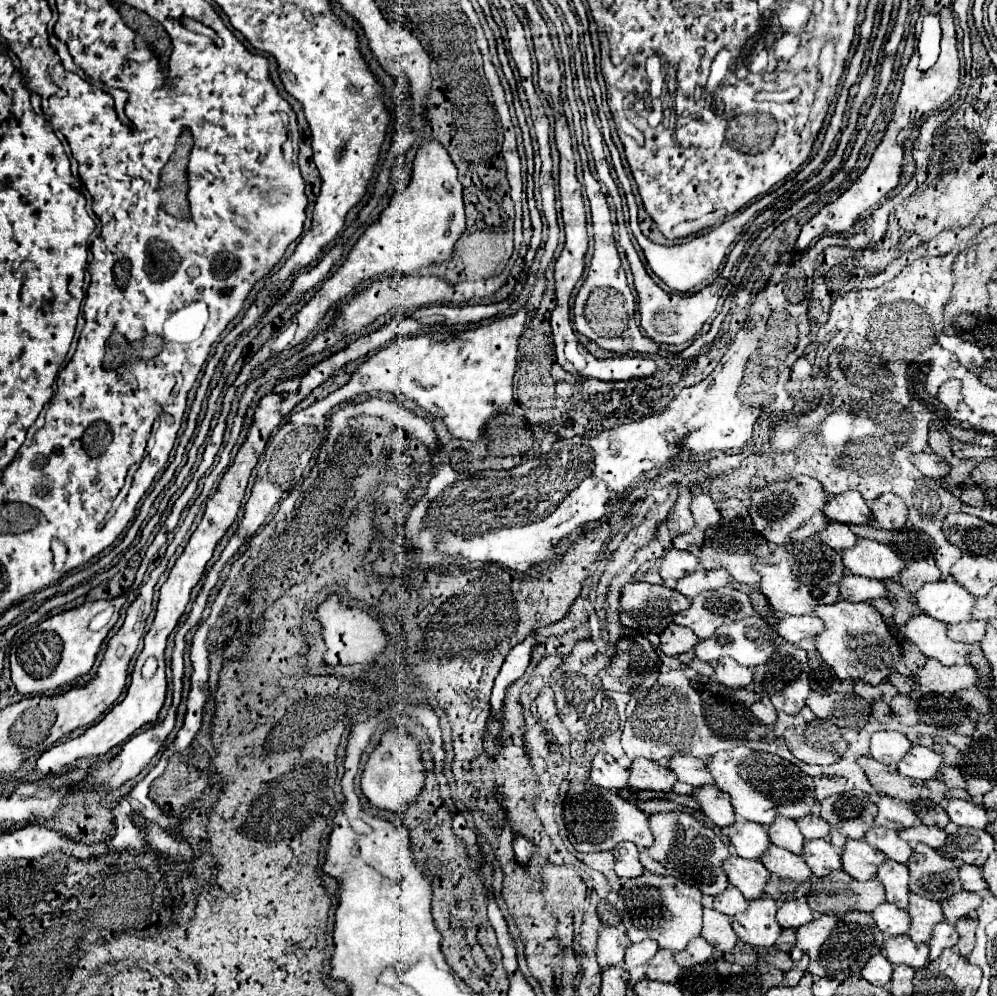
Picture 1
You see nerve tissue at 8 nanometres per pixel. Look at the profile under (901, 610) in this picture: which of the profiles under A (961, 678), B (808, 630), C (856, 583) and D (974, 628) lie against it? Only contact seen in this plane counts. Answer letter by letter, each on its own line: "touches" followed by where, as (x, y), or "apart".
A: apart
B: apart
C: touches (885, 587)
D: apart

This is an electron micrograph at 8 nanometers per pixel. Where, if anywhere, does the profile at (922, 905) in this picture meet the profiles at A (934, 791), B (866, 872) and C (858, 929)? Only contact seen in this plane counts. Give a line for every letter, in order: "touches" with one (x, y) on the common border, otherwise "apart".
A: apart
B: apart
C: apart

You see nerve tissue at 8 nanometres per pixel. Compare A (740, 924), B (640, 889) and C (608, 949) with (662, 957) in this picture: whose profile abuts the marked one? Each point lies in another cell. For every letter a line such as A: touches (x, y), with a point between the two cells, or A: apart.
A: apart
B: touches (667, 949)
C: apart

